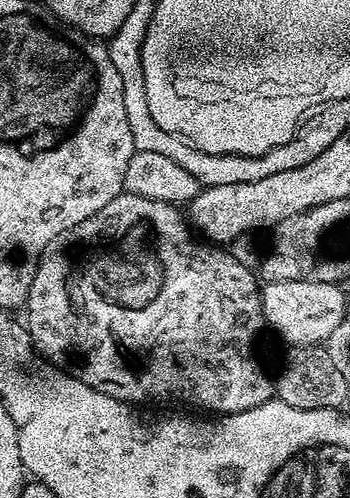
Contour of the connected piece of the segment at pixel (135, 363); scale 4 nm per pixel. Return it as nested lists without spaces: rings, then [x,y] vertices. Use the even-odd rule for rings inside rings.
[[[124,191],[123,195],[113,198],[109,206],[93,214],[93,218],[76,226],[69,234],[67,242],[68,244],[60,252],[52,251],[44,255],[39,262],[39,269],[35,272],[33,282],[29,286],[25,305],[25,313],[27,312],[25,327],[31,343],[35,345],[35,350],[40,356],[46,358],[56,368],[62,368],[70,376],[76,376],[81,382],[85,382],[85,386],[109,398],[117,398],[122,404],[132,406],[184,404],[187,408],[200,408],[203,411],[200,413],[203,414],[228,416],[245,410],[253,410],[253,406],[261,406],[273,399],[275,376],[267,369],[267,364],[263,361],[263,339],[269,336],[269,332],[267,321],[263,318],[260,281],[248,265],[241,263],[235,257],[234,251],[197,238],[180,205],[169,201],[154,201],[153,198],[145,198]]]

